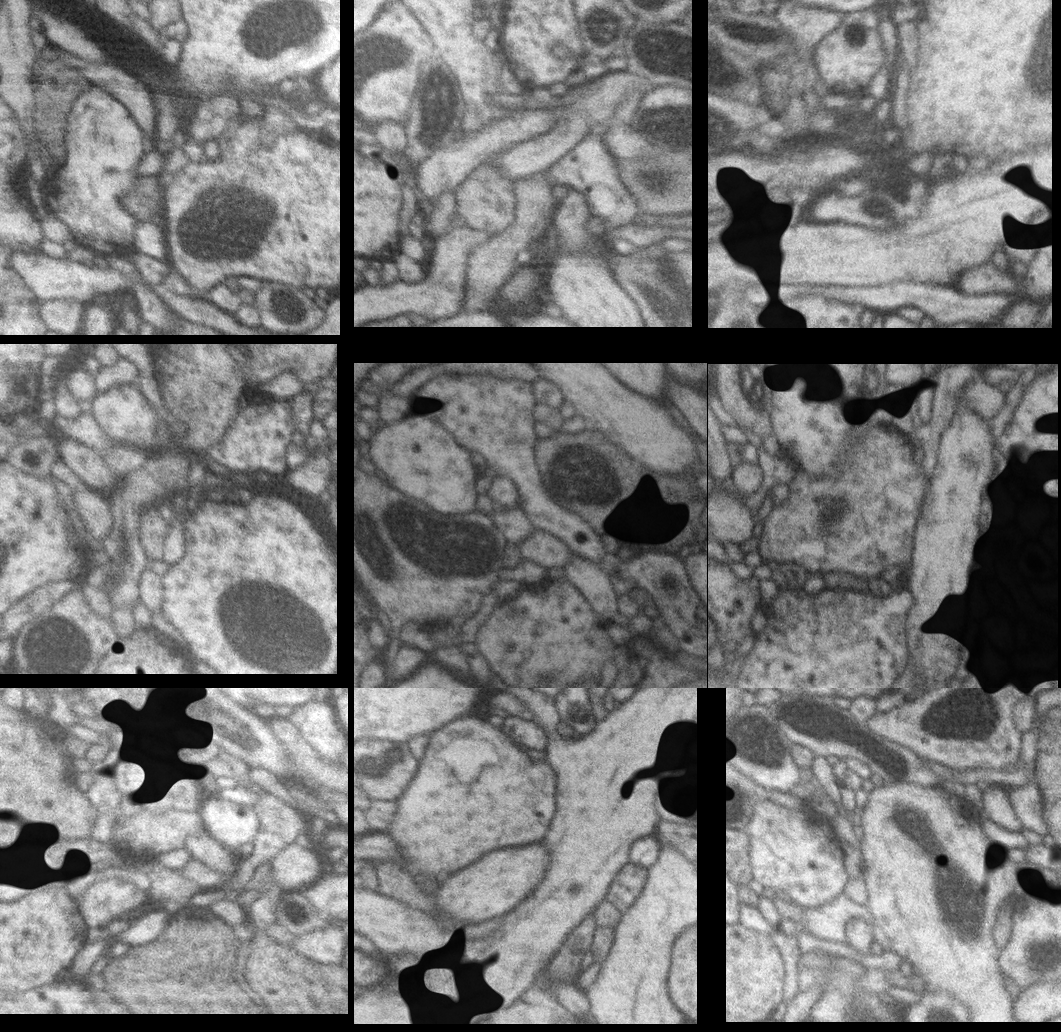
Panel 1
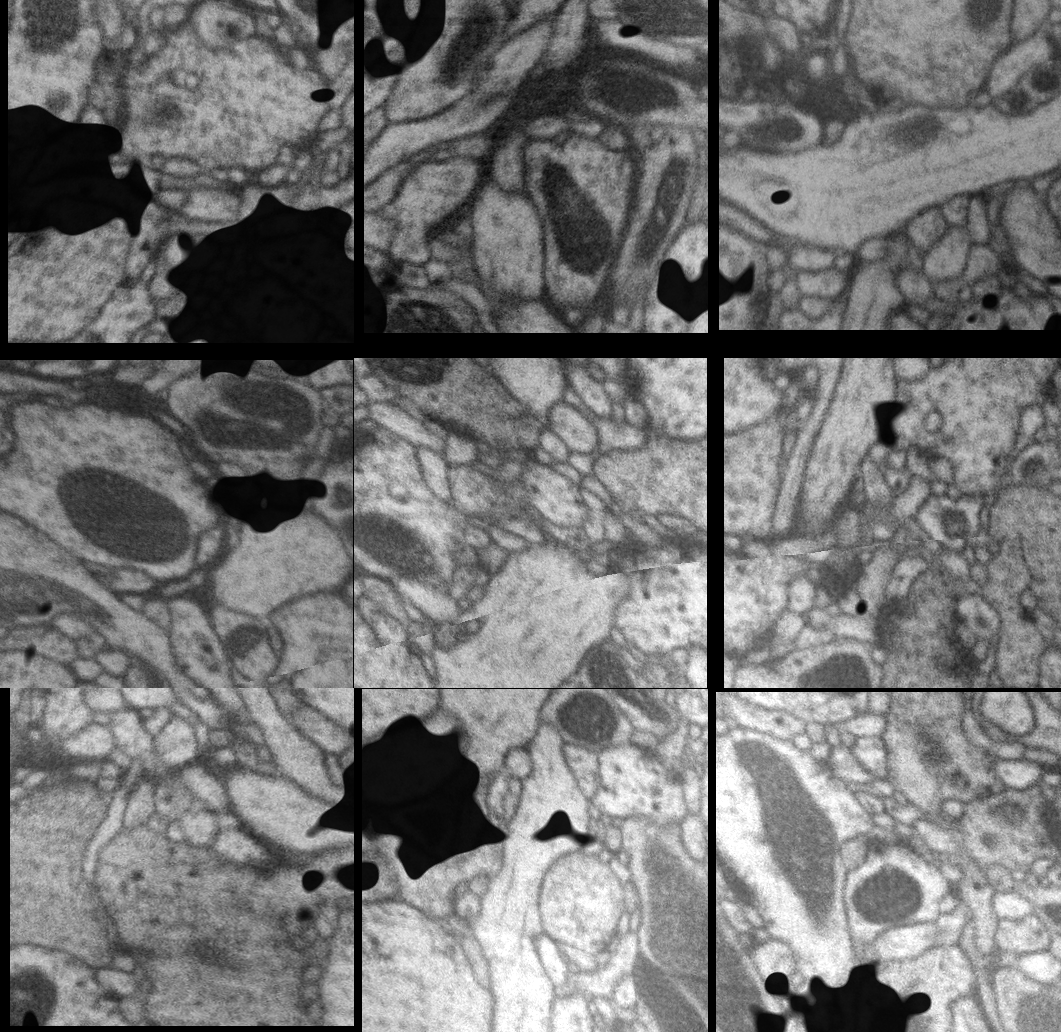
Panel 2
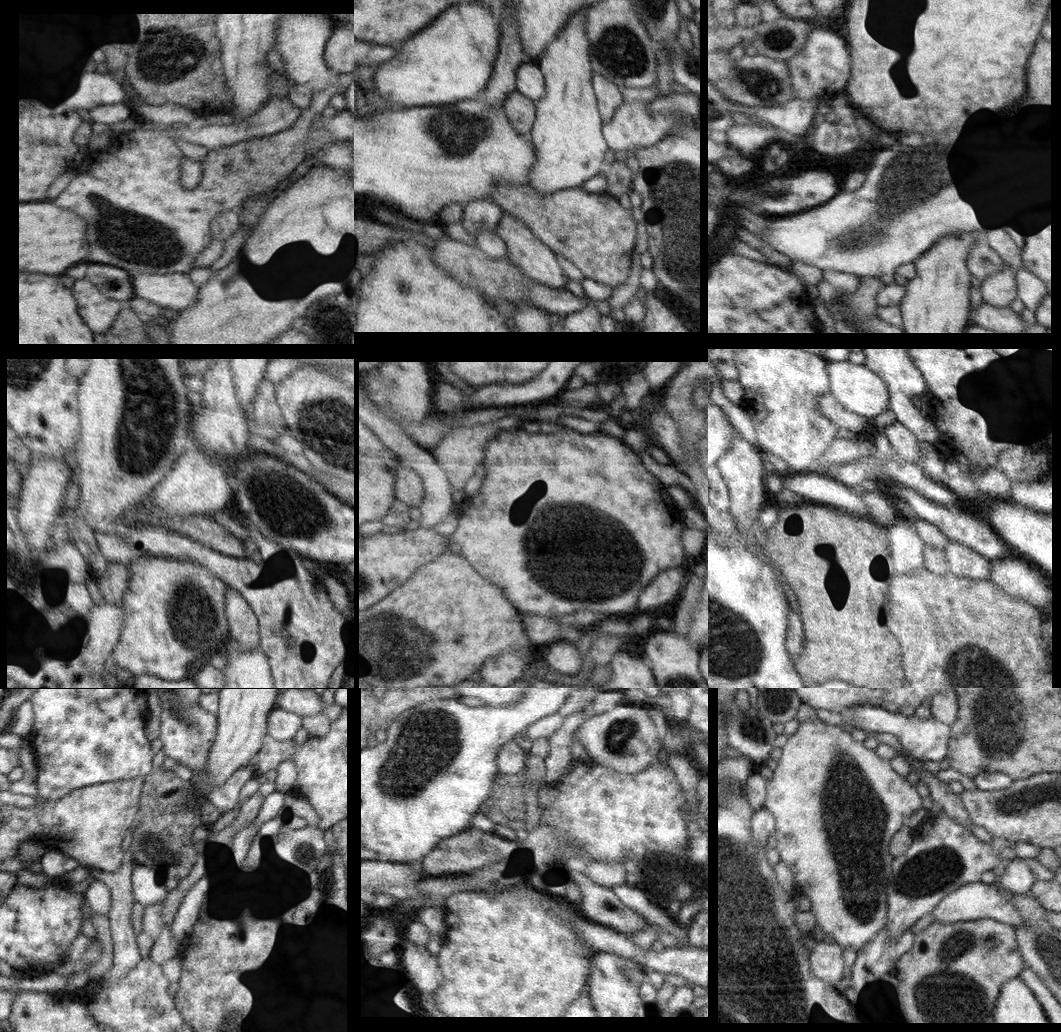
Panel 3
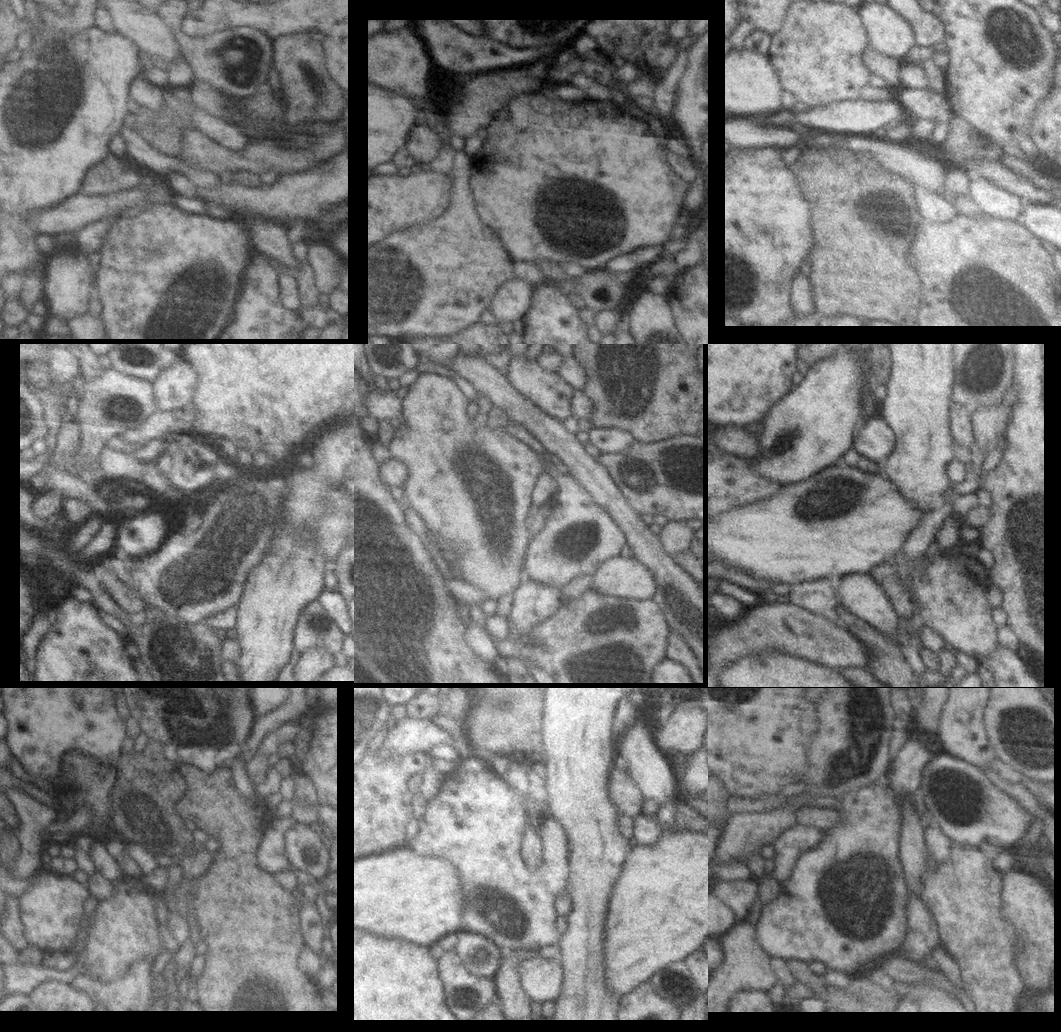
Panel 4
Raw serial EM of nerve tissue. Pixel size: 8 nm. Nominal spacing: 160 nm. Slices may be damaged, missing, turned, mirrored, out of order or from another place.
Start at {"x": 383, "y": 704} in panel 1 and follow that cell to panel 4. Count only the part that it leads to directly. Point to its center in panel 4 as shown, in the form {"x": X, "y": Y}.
{"x": 415, "y": 896}

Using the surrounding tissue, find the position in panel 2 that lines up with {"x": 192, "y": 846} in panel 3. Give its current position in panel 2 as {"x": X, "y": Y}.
{"x": 841, "y": 519}

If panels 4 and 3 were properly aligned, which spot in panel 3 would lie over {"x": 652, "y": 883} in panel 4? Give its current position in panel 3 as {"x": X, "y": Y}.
{"x": 320, "y": 201}

